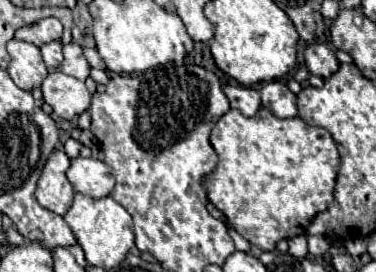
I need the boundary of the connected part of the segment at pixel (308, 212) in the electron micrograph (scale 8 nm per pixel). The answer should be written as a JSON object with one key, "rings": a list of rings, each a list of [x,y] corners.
{"rings":[[[229,109],[211,131],[211,145],[219,157],[215,171],[203,177],[207,199],[227,217],[239,235],[261,251],[275,251],[277,241],[291,239],[307,231],[311,219],[325,211],[333,201],[337,171],[341,165],[337,145],[327,129],[311,127],[301,117],[279,119],[267,109],[245,117],[239,109]]]}

